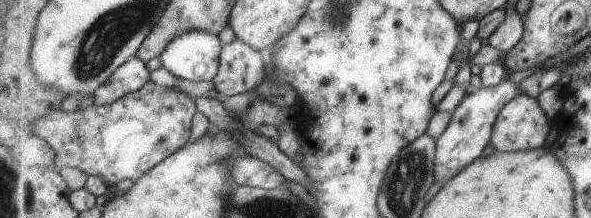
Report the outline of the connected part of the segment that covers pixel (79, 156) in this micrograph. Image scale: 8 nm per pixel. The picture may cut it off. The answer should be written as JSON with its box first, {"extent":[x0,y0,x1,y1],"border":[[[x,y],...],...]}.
{"extent":[33,80,196,183],"border":[[[152,80],[111,105],[95,105],[68,112],[51,111],[33,121],[35,136],[45,139],[56,151],[58,169],[73,167],[88,176],[103,176],[109,183],[125,179],[139,181],[155,165],[185,147],[194,125],[196,100],[179,89],[163,87]]]}

